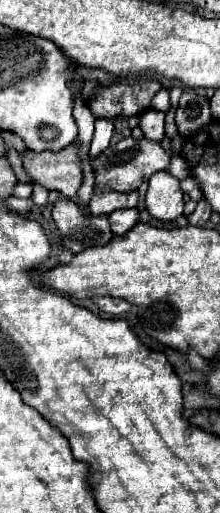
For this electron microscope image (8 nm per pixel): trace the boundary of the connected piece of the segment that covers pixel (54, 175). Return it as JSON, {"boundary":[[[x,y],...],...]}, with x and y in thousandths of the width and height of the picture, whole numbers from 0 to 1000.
{"boundary":[[[327,279],[264,298],[127,294],[109,298],[109,329],[155,357],[200,361],[227,372],[273,372],[291,384],[345,384],[382,353],[355,279]]]}

